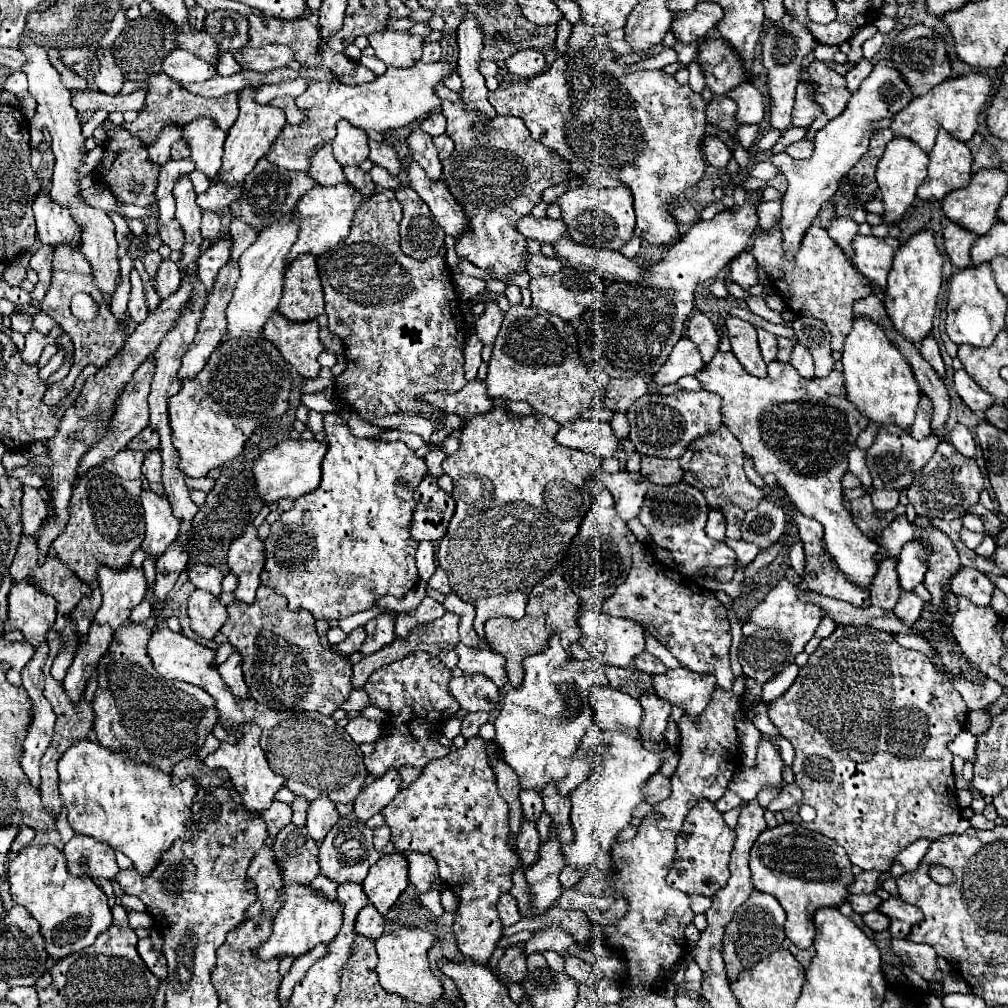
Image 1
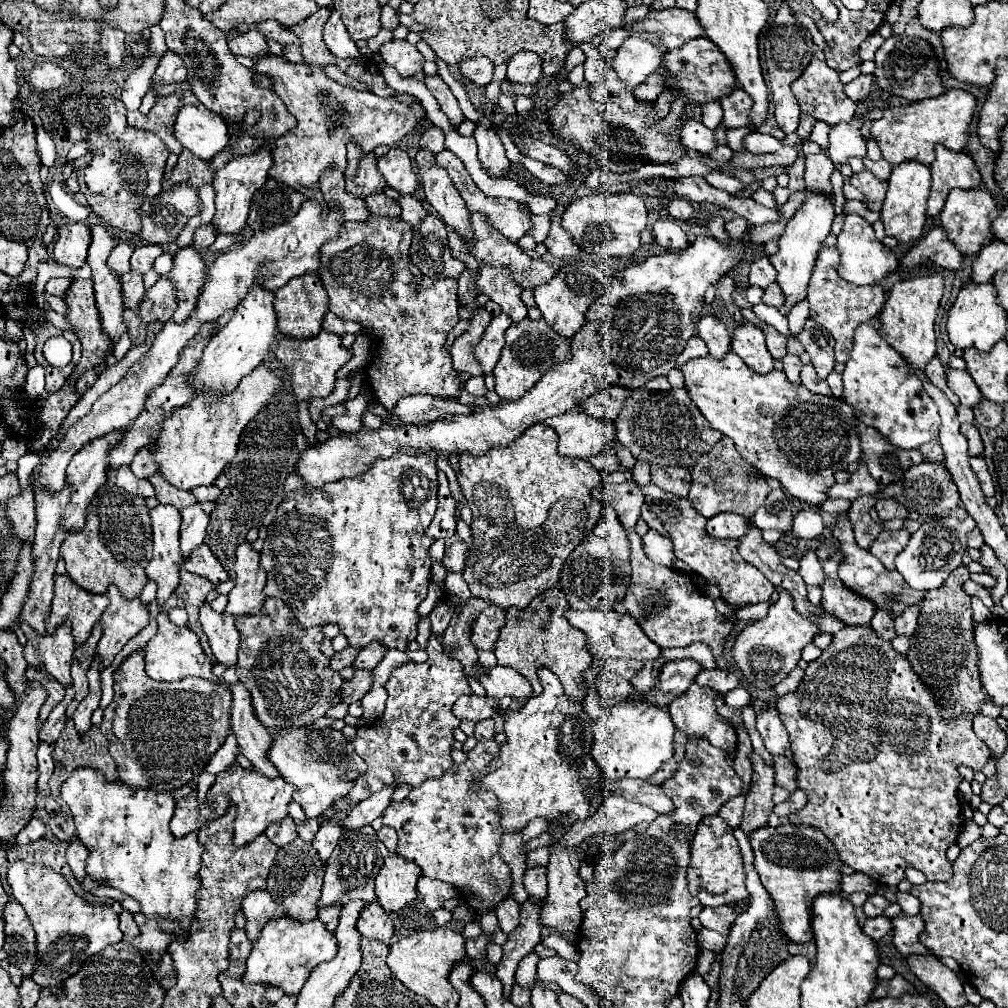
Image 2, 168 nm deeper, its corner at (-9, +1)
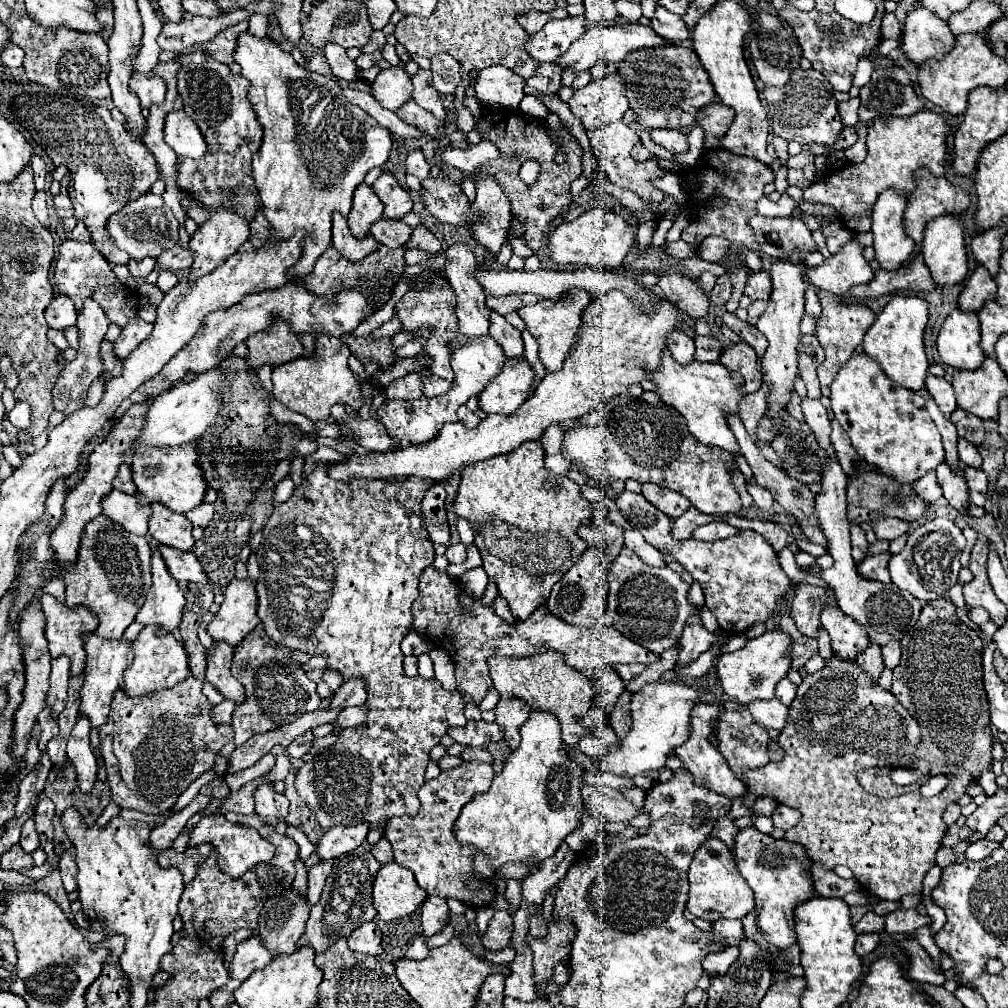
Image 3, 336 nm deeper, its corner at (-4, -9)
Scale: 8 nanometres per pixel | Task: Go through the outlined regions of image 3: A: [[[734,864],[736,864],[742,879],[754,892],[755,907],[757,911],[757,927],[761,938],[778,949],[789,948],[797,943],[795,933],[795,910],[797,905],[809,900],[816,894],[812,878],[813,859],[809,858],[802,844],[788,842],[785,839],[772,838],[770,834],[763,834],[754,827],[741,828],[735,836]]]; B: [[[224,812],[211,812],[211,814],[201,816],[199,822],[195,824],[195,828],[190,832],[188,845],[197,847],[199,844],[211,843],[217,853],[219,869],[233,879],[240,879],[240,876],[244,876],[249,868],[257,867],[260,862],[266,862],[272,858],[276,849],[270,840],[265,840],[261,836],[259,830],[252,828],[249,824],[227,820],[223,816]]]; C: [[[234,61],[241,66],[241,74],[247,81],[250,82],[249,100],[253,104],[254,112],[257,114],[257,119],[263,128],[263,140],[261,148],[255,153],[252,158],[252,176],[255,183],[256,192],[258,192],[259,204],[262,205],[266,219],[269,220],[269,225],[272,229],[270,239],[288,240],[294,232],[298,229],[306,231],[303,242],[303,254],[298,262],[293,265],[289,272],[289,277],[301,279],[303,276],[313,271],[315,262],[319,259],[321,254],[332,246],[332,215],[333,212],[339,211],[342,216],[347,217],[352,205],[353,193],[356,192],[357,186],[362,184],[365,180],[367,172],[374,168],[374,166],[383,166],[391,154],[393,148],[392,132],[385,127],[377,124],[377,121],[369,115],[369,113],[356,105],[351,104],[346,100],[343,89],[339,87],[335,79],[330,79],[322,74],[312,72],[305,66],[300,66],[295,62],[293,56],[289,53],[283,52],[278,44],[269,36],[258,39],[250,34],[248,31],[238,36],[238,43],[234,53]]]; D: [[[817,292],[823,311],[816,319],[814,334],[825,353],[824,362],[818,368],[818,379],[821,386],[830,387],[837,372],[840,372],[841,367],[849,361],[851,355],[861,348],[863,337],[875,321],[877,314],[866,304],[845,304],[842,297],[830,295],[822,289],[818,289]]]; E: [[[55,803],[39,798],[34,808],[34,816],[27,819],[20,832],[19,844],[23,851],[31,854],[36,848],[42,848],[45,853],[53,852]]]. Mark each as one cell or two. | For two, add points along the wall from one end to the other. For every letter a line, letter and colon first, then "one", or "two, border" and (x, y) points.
A: one
B: one
C: one
D: one
E: two, border (33, 819), (37, 833), (40, 847)

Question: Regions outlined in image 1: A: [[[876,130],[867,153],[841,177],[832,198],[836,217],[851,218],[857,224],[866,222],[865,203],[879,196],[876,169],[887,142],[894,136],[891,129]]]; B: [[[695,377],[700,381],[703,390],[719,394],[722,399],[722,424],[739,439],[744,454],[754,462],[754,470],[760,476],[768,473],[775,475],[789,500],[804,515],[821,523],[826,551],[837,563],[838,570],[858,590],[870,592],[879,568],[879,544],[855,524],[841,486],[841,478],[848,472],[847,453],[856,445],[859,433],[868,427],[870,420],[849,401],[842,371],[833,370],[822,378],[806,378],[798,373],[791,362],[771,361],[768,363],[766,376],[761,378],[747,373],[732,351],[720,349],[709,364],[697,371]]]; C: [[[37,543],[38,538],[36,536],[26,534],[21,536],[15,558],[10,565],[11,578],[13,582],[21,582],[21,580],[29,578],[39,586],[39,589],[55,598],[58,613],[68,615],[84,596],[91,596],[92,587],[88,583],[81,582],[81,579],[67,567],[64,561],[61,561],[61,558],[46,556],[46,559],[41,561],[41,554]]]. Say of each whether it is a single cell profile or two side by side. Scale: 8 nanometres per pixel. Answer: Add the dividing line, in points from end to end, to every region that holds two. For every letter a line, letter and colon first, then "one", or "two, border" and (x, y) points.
A: one
B: one
C: one

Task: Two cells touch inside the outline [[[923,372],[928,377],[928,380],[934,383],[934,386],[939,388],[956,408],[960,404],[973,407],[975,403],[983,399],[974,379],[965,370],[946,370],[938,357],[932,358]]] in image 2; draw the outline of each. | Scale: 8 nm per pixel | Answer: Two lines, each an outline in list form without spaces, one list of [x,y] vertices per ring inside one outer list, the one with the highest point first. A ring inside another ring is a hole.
[[[938,357],[932,358],[923,370],[925,376],[928,377],[928,380],[934,383],[934,386],[939,388],[939,390],[948,397],[948,400],[950,400],[950,402],[958,408],[958,406],[960,406],[960,401],[958,396],[950,390],[949,386],[947,386],[946,371],[946,367],[941,360],[938,359]]]
[[[963,369],[947,370],[946,382],[950,390],[958,396],[961,405],[973,407],[975,403],[983,399],[982,393],[976,387],[974,379]]]

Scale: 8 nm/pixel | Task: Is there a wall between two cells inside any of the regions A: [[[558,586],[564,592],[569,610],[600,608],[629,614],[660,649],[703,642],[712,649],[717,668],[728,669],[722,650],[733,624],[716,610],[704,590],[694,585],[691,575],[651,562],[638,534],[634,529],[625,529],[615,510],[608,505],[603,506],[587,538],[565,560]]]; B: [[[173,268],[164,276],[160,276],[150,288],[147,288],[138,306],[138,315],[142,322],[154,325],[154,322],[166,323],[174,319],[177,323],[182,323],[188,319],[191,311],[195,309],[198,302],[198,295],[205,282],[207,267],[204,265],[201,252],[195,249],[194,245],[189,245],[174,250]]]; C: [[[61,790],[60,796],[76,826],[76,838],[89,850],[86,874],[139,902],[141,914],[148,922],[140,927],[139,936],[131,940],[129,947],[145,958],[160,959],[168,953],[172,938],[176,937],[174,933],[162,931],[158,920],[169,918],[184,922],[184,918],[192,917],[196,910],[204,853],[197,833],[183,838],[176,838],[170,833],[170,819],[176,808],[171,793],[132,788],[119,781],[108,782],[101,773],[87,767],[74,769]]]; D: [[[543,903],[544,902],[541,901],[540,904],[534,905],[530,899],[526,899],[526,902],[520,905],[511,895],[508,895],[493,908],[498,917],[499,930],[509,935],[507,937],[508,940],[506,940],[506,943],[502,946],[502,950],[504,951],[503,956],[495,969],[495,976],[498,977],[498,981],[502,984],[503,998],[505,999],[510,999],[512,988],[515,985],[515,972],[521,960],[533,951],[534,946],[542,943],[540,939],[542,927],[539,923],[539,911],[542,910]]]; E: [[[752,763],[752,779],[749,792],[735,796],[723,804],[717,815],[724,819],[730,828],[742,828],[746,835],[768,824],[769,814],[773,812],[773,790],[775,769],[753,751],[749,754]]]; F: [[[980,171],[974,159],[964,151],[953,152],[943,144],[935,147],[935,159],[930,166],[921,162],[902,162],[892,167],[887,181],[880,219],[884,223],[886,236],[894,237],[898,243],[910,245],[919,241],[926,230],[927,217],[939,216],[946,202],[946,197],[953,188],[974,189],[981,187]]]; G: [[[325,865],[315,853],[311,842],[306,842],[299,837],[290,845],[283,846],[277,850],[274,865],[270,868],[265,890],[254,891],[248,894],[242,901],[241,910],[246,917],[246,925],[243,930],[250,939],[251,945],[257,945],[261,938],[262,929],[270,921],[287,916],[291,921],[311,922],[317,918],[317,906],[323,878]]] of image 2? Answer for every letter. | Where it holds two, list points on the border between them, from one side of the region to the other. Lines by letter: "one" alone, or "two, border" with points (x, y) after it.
A: two, border (628, 530), (628, 583), (625, 591), (613, 604), (614, 609)
B: two, border (165, 275), (173, 285), (172, 292), (174, 294), (175, 306), (172, 318)
C: one
D: two, border (521, 905), (519, 923), (509, 934)
E: two, border (745, 796), (742, 812), (739, 827)
F: two, border (929, 167), (930, 187), (925, 209), (927, 216)
G: two, border (266, 889), (282, 908), (283, 914)

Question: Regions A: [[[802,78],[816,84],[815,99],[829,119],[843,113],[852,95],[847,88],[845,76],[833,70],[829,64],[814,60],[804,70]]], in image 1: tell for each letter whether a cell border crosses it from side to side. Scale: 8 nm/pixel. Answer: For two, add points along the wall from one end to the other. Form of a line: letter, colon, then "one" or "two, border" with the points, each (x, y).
A: one

